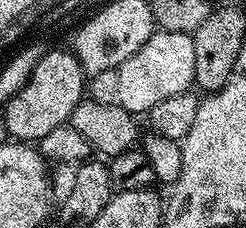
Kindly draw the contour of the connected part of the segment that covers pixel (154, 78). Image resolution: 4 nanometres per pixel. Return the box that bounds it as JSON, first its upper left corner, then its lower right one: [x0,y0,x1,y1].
[117,30,195,114]

